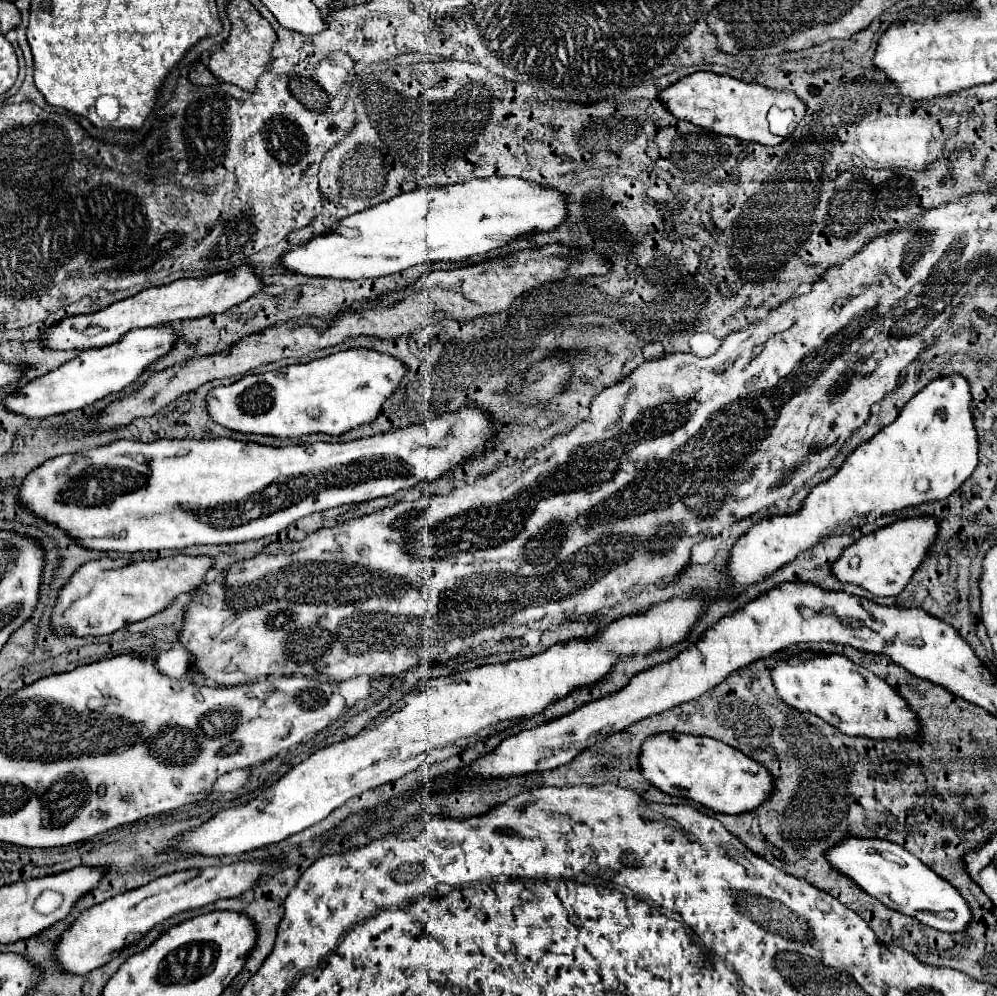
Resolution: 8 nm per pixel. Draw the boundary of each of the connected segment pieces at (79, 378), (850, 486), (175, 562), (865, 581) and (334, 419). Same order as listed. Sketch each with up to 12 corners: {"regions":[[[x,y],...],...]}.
{"regions":[[[172,328],[130,330],[30,380],[26,418],[86,408],[170,352]],[[936,378],[798,514],[734,544],[728,594],[972,476],[970,384]],[[208,556],[90,560],[58,592],[58,636],[104,636],[196,590]],[[934,516],[892,522],[842,552],[834,576],[896,596],[928,558]],[[352,348],[206,394],[242,434],[340,436],[404,374]]]}

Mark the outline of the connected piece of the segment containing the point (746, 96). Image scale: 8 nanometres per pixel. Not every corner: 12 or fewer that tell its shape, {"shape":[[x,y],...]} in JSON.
{"shape":[[694,72],[658,94],[678,120],[778,146],[766,114],[804,106],[792,92]]}

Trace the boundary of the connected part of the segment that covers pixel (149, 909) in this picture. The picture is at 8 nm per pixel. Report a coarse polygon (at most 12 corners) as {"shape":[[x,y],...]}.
{"shape":[[250,862],[184,870],[84,910],[54,946],[88,974],[174,914],[250,890]]}

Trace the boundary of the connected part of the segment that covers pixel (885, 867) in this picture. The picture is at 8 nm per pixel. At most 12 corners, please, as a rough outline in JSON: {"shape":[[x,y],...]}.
{"shape":[[846,838],[826,858],[870,896],[956,934],[972,910],[894,842]]}

